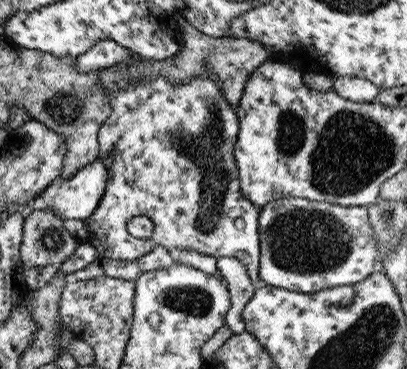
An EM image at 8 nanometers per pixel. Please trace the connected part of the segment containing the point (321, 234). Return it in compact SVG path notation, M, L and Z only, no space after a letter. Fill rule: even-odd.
M300 197L274 199L261 208L258 231L260 278L265 285L311 294L360 282L375 271L377 244L364 206L345 207Z

